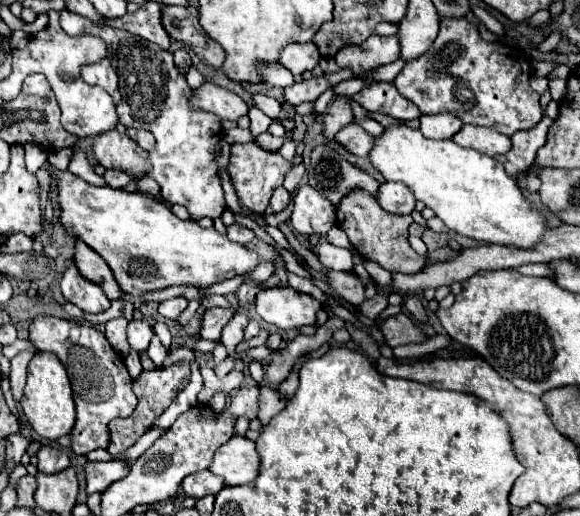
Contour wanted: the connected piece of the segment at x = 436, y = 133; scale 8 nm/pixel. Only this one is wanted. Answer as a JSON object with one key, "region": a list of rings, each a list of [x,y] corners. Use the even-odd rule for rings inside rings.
{"region":[[[450,113],[420,117],[420,131],[428,139],[452,139],[460,129],[462,121]]]}

